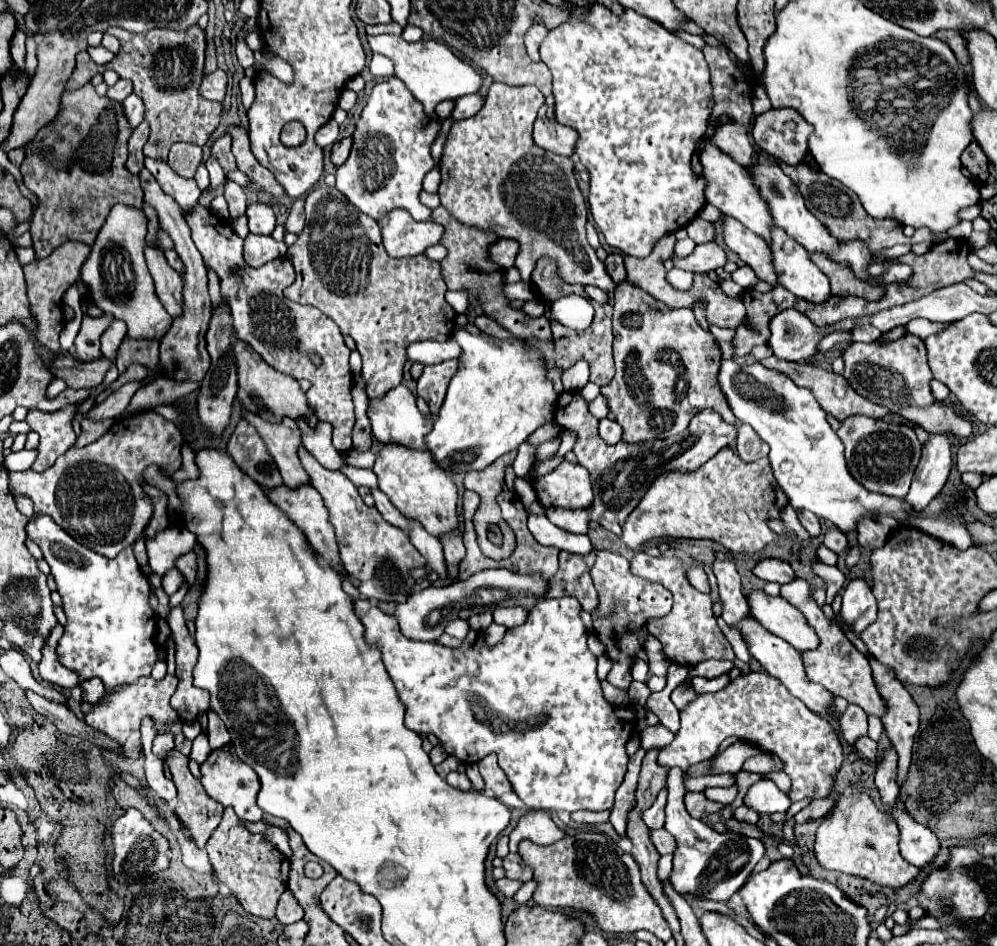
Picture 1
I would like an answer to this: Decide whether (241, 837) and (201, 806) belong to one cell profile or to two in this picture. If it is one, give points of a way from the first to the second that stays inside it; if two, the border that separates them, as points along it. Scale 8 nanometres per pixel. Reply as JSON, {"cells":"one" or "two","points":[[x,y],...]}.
{"cells":"two","points":[[204,848],[207,845],[207,840],[209,840],[211,834],[215,831],[215,828],[217,828],[217,826],[221,823],[224,807]]}

